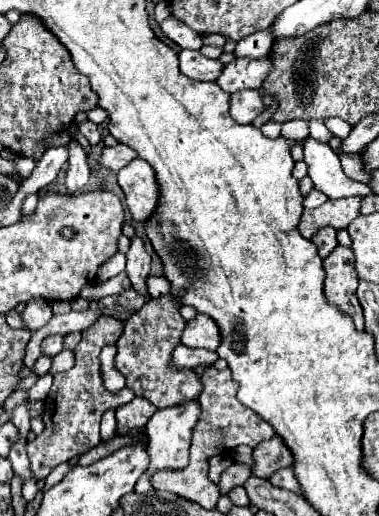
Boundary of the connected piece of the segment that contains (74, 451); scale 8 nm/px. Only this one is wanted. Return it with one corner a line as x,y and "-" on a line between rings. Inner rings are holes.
100,316
90,328
82,332
82,340
74,348
76,364
68,372
60,372
54,376
54,384
44,402
44,430
38,434
38,438
26,444
36,480
46,478
58,464
76,458
100,444
102,414
108,410
116,410
134,398
134,392
130,388
122,388
120,392
108,392
100,376
100,350
106,344
116,344
122,332
124,322
112,316

